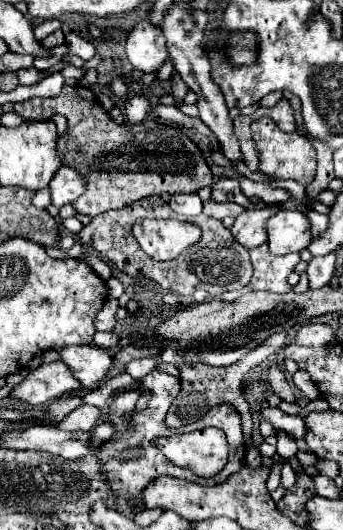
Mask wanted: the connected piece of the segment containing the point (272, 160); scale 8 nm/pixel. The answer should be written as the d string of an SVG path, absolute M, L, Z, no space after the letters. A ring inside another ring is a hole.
M261 117L251 123L251 135L259 149L259 171L273 179L293 179L301 185L309 185L315 179L315 149L311 141L301 133L285 133L269 117Z

